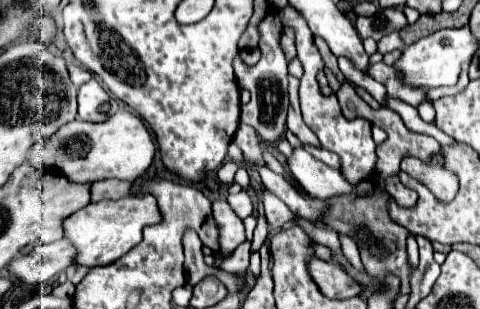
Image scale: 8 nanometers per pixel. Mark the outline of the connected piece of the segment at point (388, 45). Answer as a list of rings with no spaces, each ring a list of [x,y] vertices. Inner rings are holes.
[[[393,30],[389,36],[381,38],[381,40],[377,42],[377,46],[379,46],[379,52],[381,52],[381,54],[387,54],[387,52],[393,52],[393,50],[403,50],[403,48],[405,48],[405,42],[401,40],[399,30]]]

